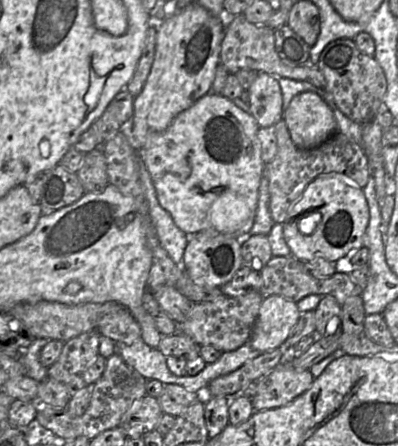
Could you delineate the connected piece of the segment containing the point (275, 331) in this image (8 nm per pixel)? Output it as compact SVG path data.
M279 295L263 298L249 343L265 353L280 347L296 326L301 312L297 303Z

